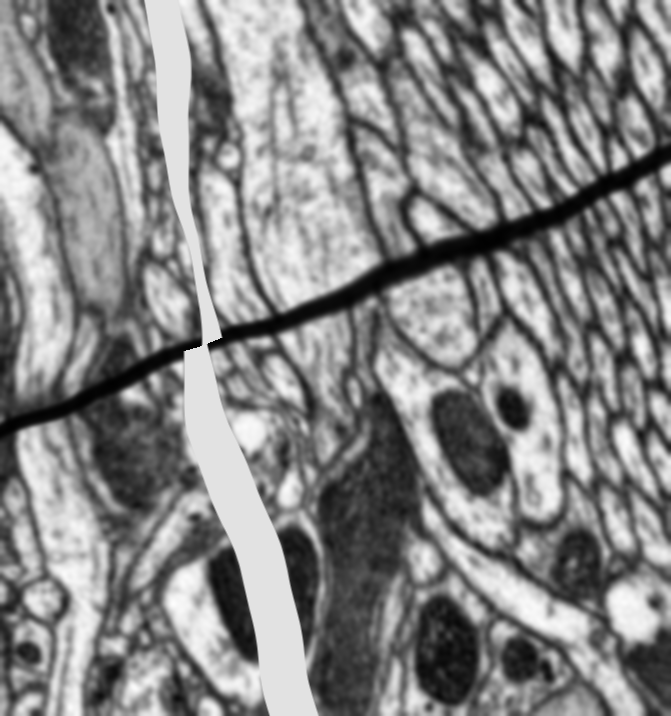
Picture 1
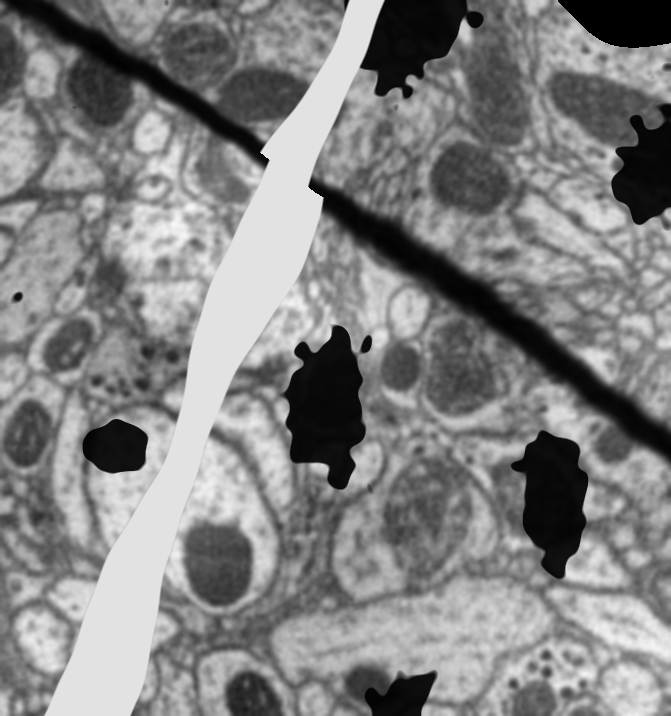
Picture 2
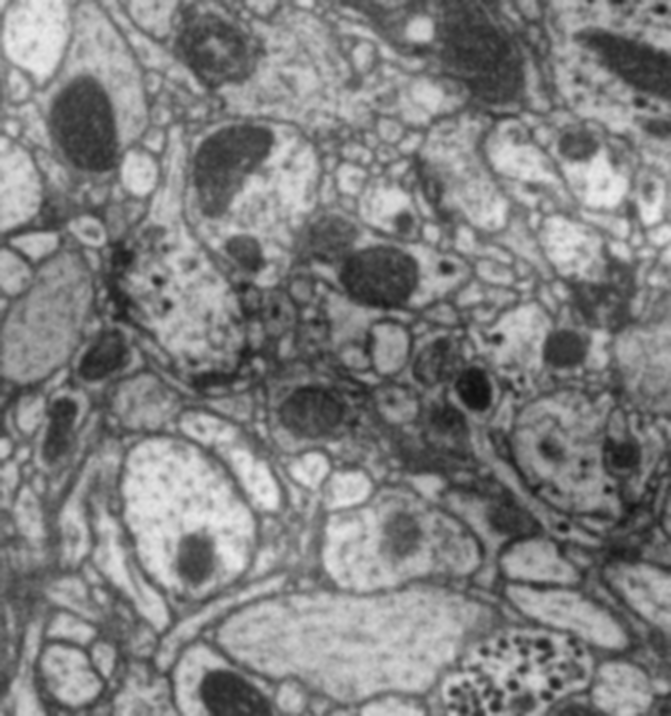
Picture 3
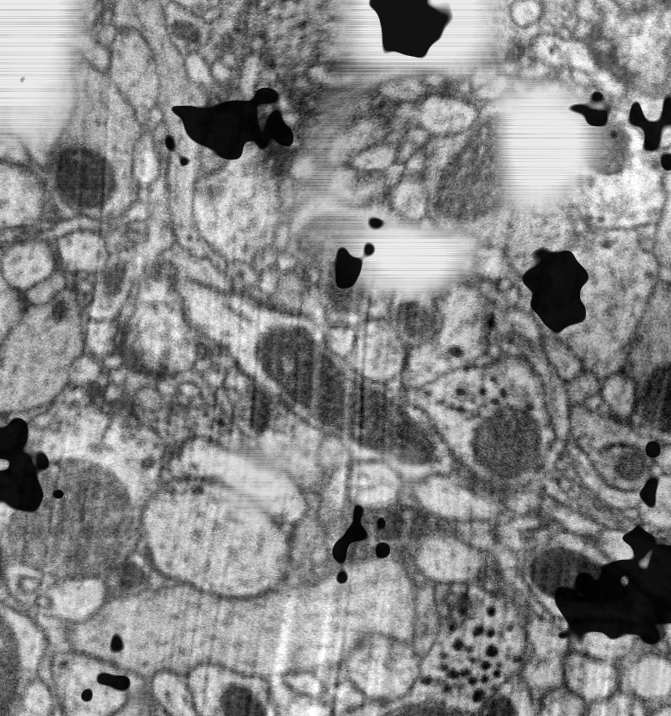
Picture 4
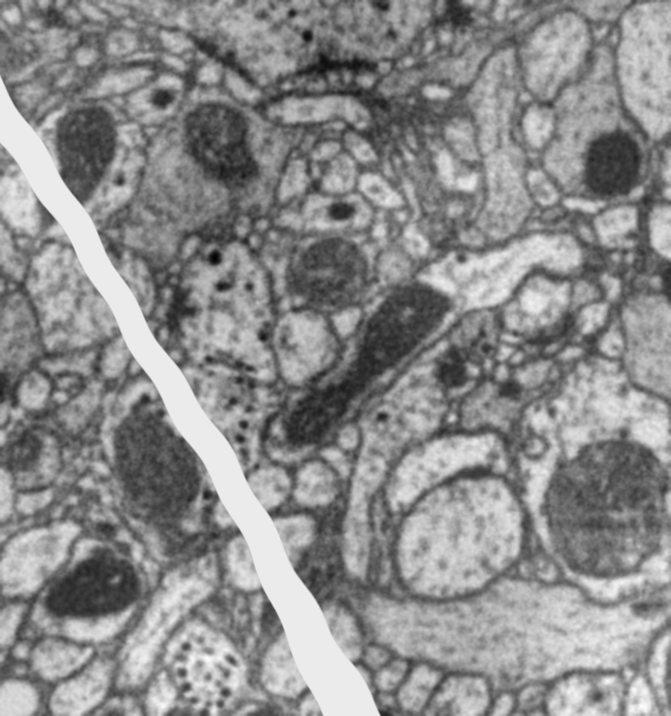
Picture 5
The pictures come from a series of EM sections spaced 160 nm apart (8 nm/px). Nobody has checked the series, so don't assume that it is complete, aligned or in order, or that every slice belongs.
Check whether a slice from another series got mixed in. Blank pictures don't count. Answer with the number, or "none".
1

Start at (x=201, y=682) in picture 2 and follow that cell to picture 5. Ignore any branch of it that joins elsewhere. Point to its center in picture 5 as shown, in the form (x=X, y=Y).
(x=461, y=702)

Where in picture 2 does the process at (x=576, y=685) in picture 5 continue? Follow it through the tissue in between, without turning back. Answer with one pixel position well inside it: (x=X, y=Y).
(x=42, y=637)

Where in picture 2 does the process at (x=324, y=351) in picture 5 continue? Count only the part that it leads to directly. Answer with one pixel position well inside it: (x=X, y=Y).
(x=408, y=311)

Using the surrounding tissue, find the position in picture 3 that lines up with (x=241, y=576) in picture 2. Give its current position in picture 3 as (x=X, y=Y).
(x=215, y=568)

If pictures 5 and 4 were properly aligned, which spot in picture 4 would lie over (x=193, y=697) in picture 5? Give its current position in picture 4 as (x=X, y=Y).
(x=481, y=680)

